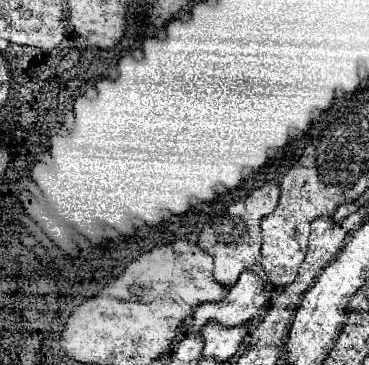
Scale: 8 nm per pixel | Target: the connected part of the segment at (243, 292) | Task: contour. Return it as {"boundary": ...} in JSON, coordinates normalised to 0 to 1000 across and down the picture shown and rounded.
{"boundary":[[[661,742],[645,775],[618,792],[607,825],[547,830],[531,841],[509,907],[542,912],[542,901],[564,879],[585,879],[618,896],[656,890],[678,879],[721,830],[726,819],[721,819],[710,764],[688,742]]]}

